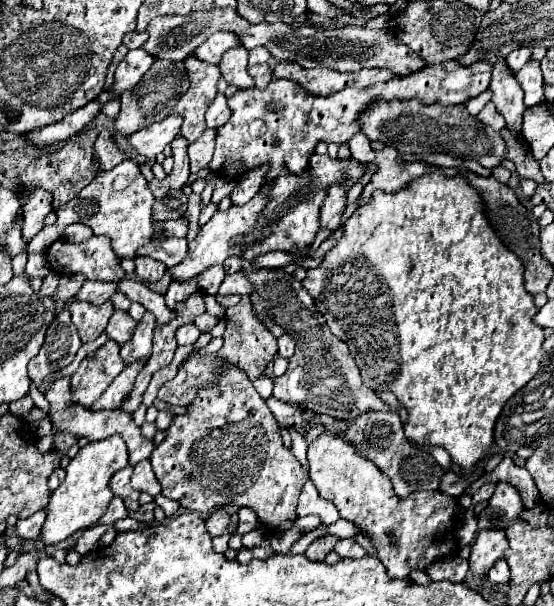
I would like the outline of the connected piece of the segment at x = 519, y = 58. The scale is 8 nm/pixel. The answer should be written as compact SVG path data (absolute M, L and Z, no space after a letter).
M520 47L520 49L514 49L508 57L506 57L506 63L508 63L508 69L514 73L514 71L518 71L528 59L530 59L530 55L532 55L532 51L530 49L526 49L526 47Z

